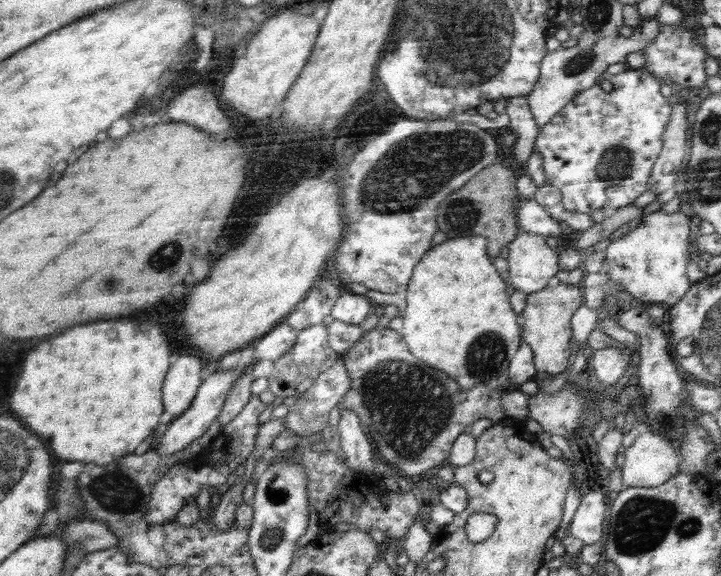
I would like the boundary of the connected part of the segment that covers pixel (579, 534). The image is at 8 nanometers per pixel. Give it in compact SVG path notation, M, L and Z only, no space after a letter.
M601 491L583 492L581 504L570 528L571 534L585 545L596 544L602 536L606 496Z

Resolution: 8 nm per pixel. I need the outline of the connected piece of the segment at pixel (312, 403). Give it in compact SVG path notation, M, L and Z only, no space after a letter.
M345 353L340 354L338 363L330 370L324 372L324 374L321 374L318 382L308 392L304 392L304 394L297 397L297 402L288 408L288 413L284 417L286 429L295 432L300 439L308 438L308 436L314 433L321 433L330 424L328 422L330 410L342 404L342 398L348 392L352 392L354 377L350 375L350 371L346 367L344 355Z

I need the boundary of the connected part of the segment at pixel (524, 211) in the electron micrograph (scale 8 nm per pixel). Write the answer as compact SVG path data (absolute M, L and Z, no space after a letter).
M518 197L518 216L524 231L547 237L553 236L557 239L565 236L560 221L556 220L552 213L548 212L546 207L535 198Z

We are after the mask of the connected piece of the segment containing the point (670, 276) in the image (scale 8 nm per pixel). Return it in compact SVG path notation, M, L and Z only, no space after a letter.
M661 209L641 217L642 223L634 230L602 246L604 271L608 272L609 282L618 284L636 302L648 305L665 302L672 306L691 285L686 275L686 264L690 261L689 217L680 210L668 214Z

